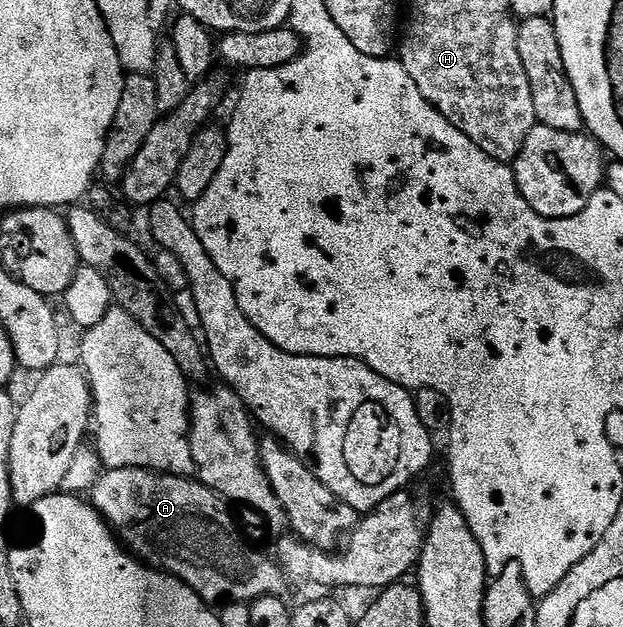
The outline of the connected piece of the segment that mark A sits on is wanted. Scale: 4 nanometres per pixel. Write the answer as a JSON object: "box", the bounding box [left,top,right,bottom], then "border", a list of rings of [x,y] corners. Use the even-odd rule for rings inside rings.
{"box":[89,468,287,606],"border":[[[108,468],[104,471],[96,482],[93,491],[89,496],[90,503],[103,515],[103,519],[111,525],[116,536],[138,559],[154,566],[169,576],[175,576],[181,582],[188,584],[191,589],[198,594],[208,605],[215,606],[218,600],[222,602],[252,602],[262,596],[279,596],[287,588],[287,572],[275,560],[270,560],[267,556],[262,556],[259,552],[254,552],[249,545],[243,541],[243,532],[239,529],[239,524],[235,521],[235,516],[230,512],[228,501],[224,500],[218,492],[211,488],[206,488],[200,484],[198,479],[187,476],[173,476],[170,472],[153,472],[150,468]]]}

